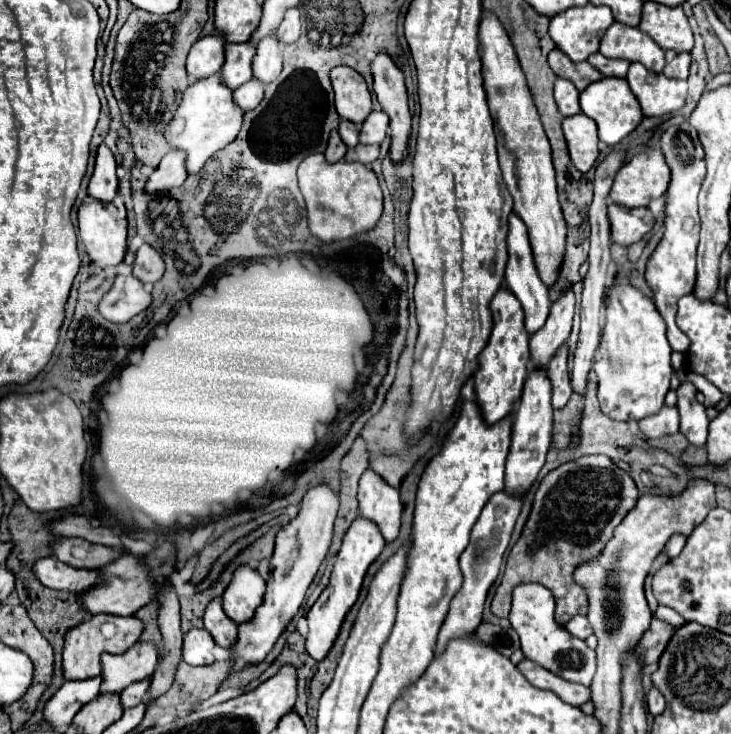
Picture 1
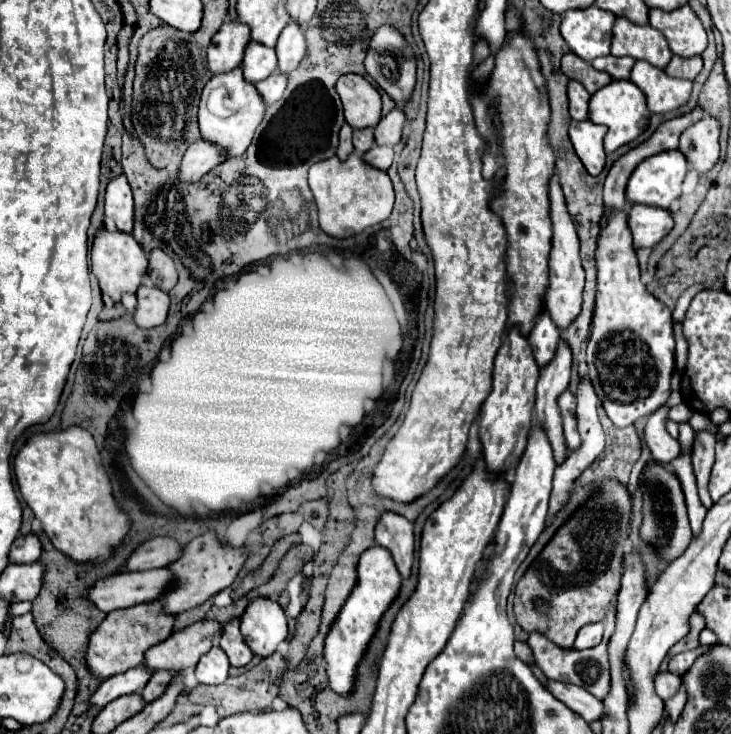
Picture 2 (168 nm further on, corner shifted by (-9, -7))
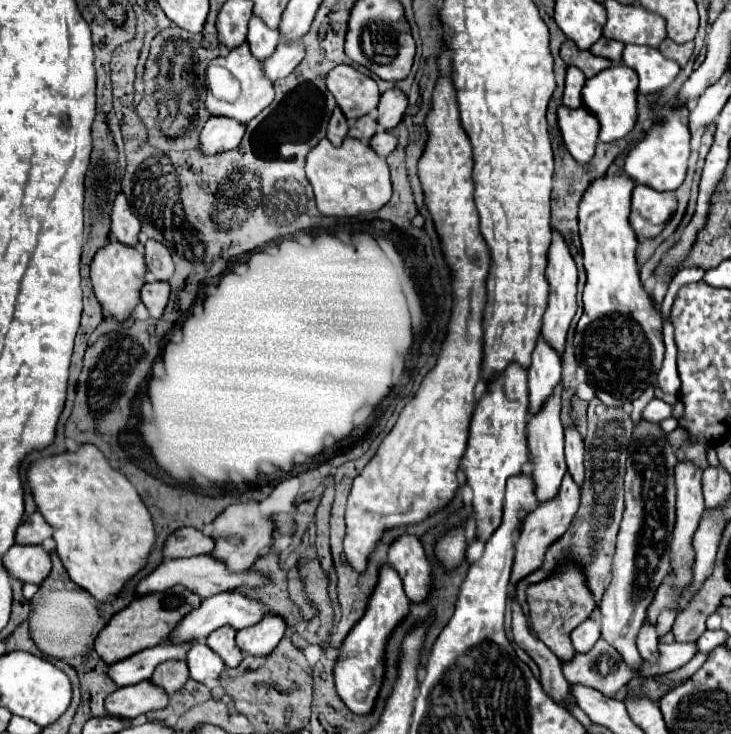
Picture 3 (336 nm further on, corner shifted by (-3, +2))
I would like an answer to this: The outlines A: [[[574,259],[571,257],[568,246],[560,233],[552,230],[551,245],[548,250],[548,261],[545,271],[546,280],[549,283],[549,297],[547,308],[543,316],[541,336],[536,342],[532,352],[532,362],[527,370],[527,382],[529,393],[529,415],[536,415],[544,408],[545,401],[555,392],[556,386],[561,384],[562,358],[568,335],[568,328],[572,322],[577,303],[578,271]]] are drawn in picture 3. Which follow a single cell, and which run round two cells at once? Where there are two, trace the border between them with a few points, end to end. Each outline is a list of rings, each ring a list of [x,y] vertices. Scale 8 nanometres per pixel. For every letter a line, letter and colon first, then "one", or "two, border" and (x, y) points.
A: two, border (541, 335), (551, 347), (561, 358)

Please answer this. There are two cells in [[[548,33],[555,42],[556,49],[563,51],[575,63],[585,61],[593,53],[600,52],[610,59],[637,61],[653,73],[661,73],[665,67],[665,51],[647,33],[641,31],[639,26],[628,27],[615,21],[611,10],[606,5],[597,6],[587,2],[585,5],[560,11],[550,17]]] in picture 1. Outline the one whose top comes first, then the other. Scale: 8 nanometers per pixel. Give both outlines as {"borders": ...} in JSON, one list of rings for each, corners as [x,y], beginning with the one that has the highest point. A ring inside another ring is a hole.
{"borders":[[[[587,2],[585,5],[571,7],[550,17],[548,33],[555,42],[556,49],[563,51],[571,61],[579,63],[588,59],[593,53],[599,52],[601,38],[614,21],[609,7]]],[[[614,21],[601,38],[599,52],[610,59],[637,61],[653,73],[661,73],[665,67],[665,51],[639,26],[628,27]]]]}

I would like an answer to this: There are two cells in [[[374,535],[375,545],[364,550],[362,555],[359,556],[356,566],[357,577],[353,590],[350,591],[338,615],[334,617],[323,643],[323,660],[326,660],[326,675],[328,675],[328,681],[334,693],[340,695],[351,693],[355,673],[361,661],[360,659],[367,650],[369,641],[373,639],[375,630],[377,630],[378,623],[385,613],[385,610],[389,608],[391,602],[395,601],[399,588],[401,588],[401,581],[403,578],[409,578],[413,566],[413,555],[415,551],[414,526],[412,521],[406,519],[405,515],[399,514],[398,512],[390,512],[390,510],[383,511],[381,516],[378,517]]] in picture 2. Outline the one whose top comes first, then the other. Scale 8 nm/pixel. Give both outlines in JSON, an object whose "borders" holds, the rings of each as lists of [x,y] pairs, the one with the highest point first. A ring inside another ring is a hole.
{"borders":[[[[383,511],[378,517],[374,535],[375,544],[389,550],[401,577],[409,578],[415,551],[413,522],[398,512]]],[[[379,544],[372,545],[369,549],[362,552],[362,555],[359,556],[357,562],[356,574],[357,577],[353,590],[350,591],[350,594],[344,601],[342,609],[340,609],[338,615],[334,617],[323,643],[323,660],[326,660],[326,675],[328,675],[328,681],[330,687],[334,690],[334,693],[340,695],[351,693],[355,673],[359,662],[361,661],[360,659],[363,657],[363,653],[367,650],[369,641],[373,639],[375,630],[377,630],[378,623],[385,613],[385,610],[389,608],[391,602],[395,601],[399,588],[401,588],[401,581],[403,580],[393,558],[391,558],[389,550],[384,548],[384,546],[379,546]]]]}

